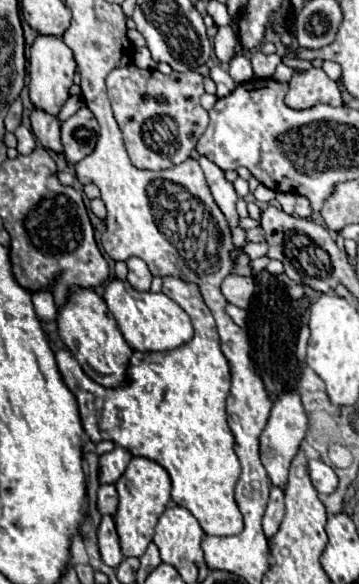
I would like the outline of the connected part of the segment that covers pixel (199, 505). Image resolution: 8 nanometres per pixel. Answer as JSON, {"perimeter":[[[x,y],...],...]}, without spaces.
{"perimeter":[[[166,276],[162,292],[190,316],[194,338],[180,348],[168,350],[166,356],[134,352],[128,368],[128,386],[104,388],[96,384],[66,348],[58,350],[56,362],[66,386],[78,400],[82,426],[92,442],[112,440],[128,448],[132,456],[158,462],[172,478],[172,500],[188,508],[206,534],[234,536],[240,534],[244,522],[234,500],[240,462],[226,416],[226,396],[230,392],[228,360],[220,350],[216,322],[198,286]]]}

